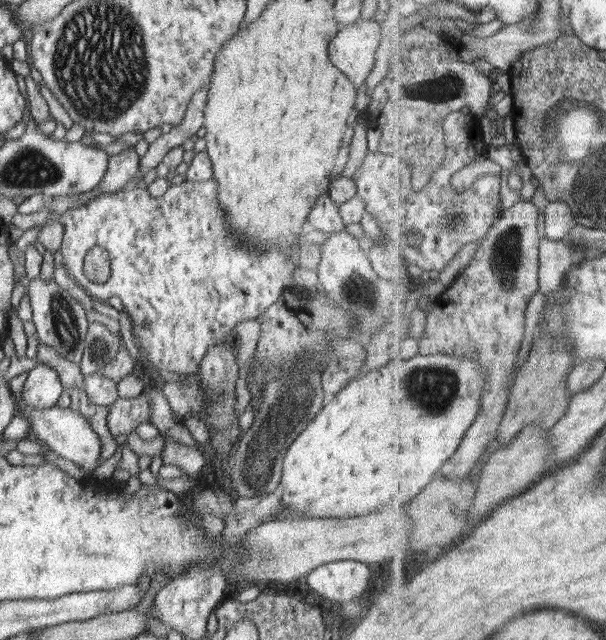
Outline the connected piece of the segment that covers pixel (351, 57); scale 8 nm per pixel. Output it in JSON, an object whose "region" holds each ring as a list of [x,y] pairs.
{"region":[[[360,18],[358,22],[342,26],[328,46],[330,63],[366,92],[380,44],[382,20]]]}

